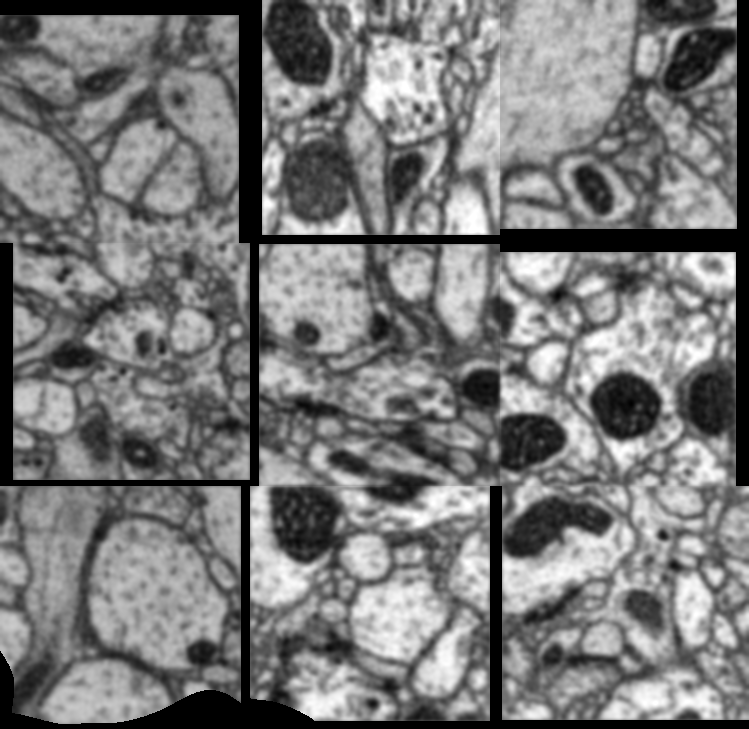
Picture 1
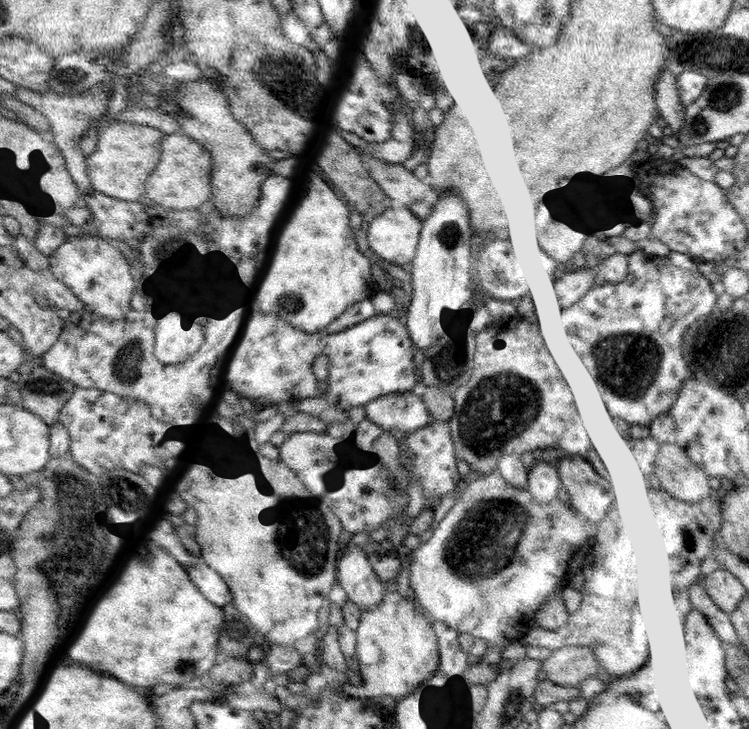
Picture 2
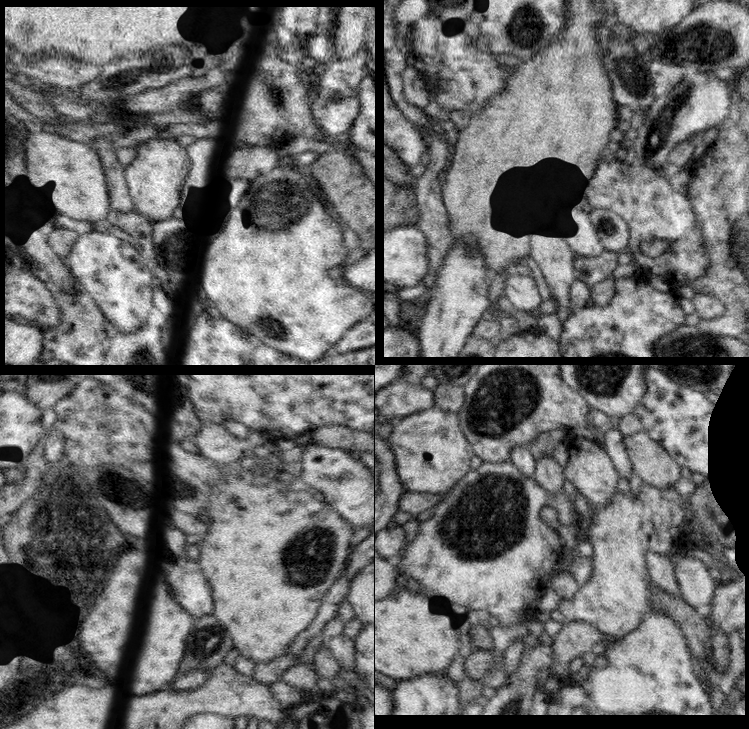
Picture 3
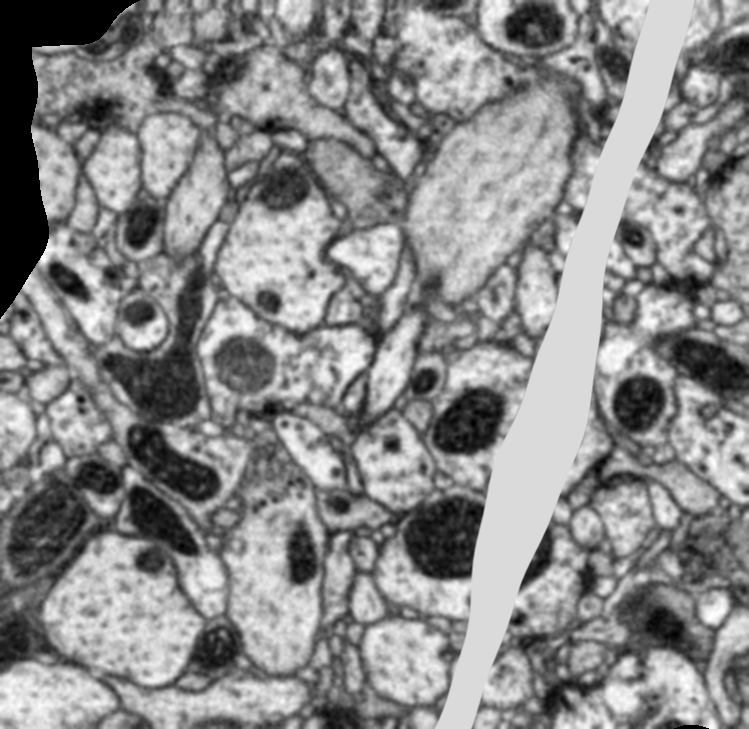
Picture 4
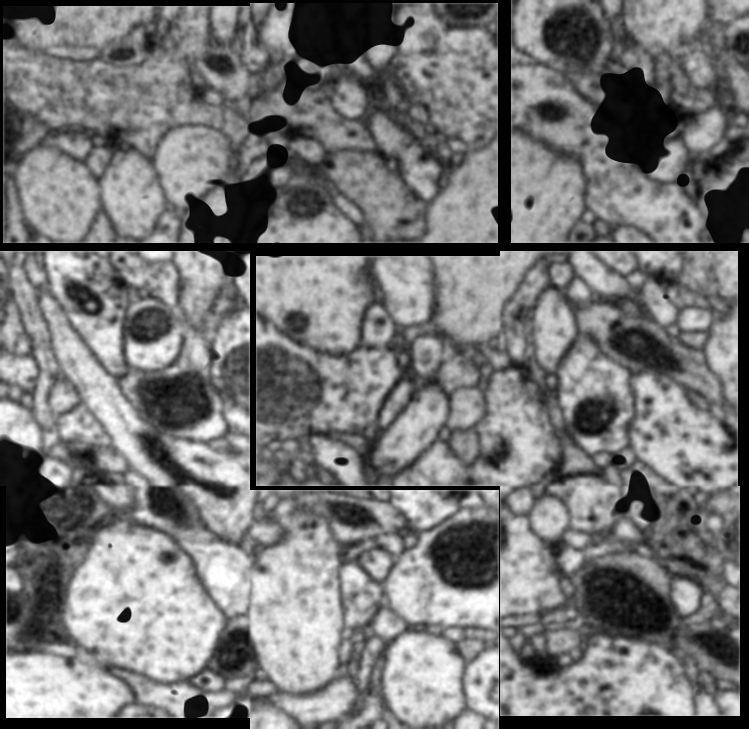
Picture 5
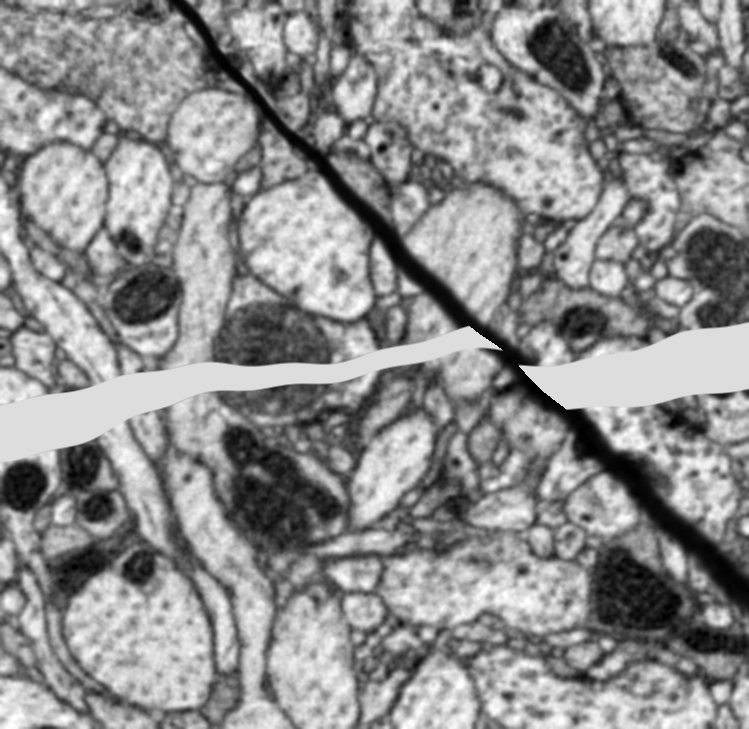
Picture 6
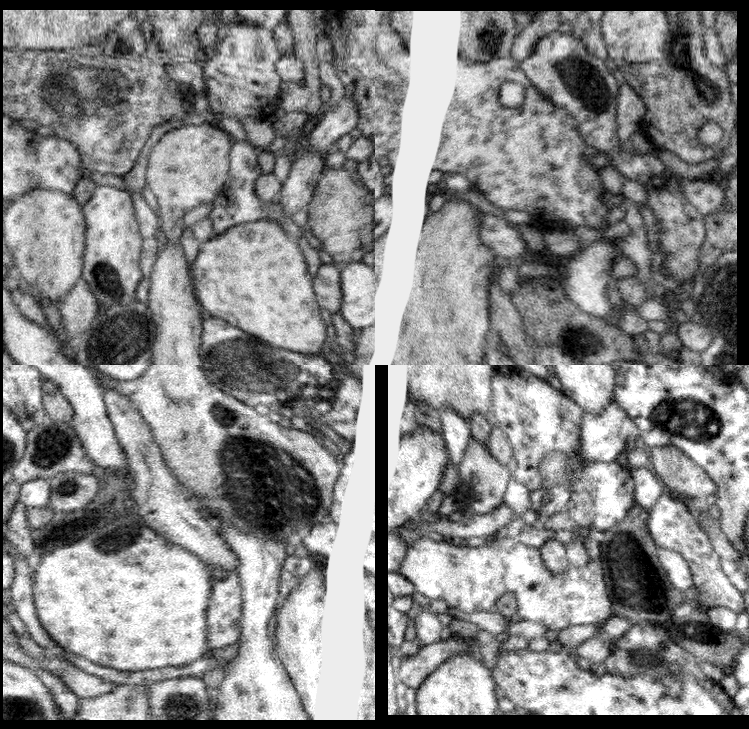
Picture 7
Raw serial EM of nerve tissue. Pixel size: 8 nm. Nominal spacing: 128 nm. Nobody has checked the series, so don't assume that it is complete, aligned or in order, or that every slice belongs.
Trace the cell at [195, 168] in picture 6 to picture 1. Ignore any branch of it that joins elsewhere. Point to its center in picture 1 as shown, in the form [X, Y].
[177, 189]

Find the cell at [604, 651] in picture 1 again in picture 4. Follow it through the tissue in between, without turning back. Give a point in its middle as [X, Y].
[588, 656]

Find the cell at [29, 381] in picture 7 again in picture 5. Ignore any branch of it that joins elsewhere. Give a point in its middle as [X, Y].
[22, 371]

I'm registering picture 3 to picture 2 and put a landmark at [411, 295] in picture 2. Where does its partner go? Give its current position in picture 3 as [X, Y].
[427, 306]

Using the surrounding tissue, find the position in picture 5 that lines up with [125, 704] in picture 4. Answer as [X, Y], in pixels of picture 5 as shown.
[152, 698]

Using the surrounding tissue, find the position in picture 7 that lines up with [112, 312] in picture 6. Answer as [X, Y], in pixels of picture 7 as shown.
[91, 350]

